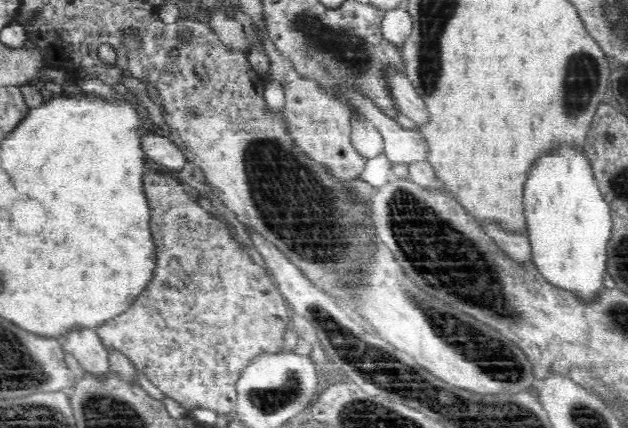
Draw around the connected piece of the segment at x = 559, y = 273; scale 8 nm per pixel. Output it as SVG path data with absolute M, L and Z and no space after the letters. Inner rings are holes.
M565 148L553 156L537 162L525 184L524 207L528 236L532 251L532 264L537 272L553 287L570 294L580 304L597 304L607 290L607 246L612 236L612 216L610 206L603 198L588 170L582 154L572 148Z

